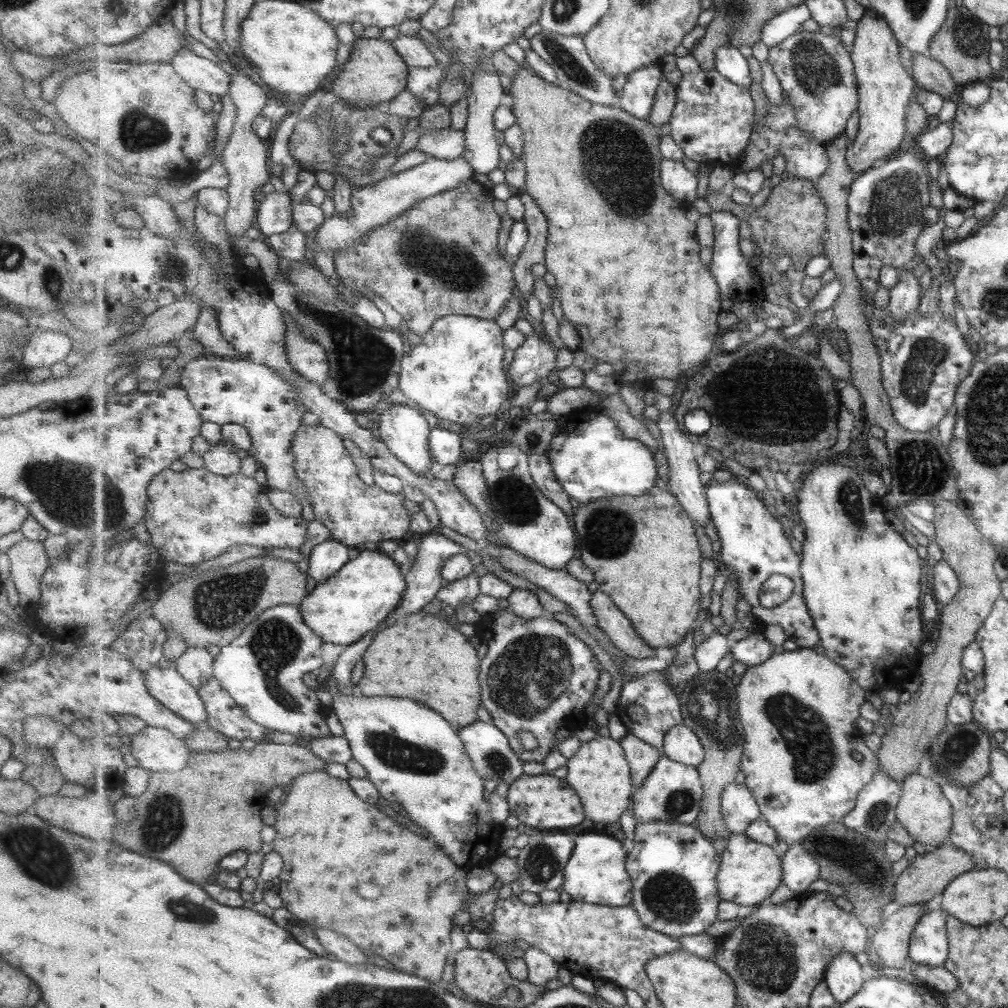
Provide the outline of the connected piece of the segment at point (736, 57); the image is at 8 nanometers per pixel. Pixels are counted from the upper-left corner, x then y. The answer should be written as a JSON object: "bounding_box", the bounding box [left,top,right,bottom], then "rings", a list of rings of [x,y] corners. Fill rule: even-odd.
{"bounding_box":[716,47,754,88],"rings":[[[723,47],[716,51],[716,70],[735,85],[751,88],[754,84],[749,62],[737,47]]]}

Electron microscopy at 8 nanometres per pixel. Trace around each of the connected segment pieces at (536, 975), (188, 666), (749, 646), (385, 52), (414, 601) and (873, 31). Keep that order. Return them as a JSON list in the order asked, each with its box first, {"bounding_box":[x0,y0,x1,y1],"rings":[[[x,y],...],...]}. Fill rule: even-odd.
[{"bounding_box":[523,946,562,987],"rings":[[[529,946],[523,957],[528,964],[530,972],[528,981],[531,984],[545,987],[559,976],[559,968],[562,966],[540,948]]]},{"bounding_box":[175,646,216,690],"rings":[[[191,646],[175,666],[183,678],[199,690],[214,677],[215,660],[216,657],[211,656],[205,647]]]},{"bounding_box":[730,633,775,667],"rings":[[[749,633],[744,639],[731,645],[730,652],[735,661],[749,667],[757,667],[771,659],[775,646],[767,641],[763,633]]]},{"bounding_box":[332,37,410,110],"rings":[[[359,37],[343,71],[334,80],[332,92],[355,109],[369,110],[386,106],[408,88],[410,68],[391,41]]]},{"bounding_box":[392,531,483,616],"rings":[[[434,531],[431,534],[425,534],[419,542],[419,554],[417,554],[417,560],[415,564],[405,571],[405,576],[407,580],[407,591],[403,595],[403,602],[397,607],[395,612],[392,612],[392,616],[395,614],[405,614],[409,615],[412,613],[417,613],[423,611],[424,609],[431,608],[436,601],[439,592],[441,591],[441,586],[443,586],[443,576],[442,570],[445,567],[445,563],[451,559],[451,557],[467,554],[471,558],[474,566],[482,565],[483,560],[479,554],[463,548],[461,544],[449,540],[447,536],[442,536],[440,533]]]},{"bounding_box":[846,8,913,176],"rings":[[[865,8],[864,14],[857,22],[854,44],[850,50],[852,59],[856,67],[856,76],[859,84],[859,129],[856,138],[851,141],[846,159],[849,167],[859,176],[865,174],[867,170],[875,168],[878,164],[889,160],[889,156],[893,156],[899,148],[899,142],[903,138],[903,132],[906,129],[906,113],[905,106],[909,102],[909,96],[913,92],[911,86],[911,78],[905,72],[905,68],[899,62],[899,42],[894,31],[891,30],[891,25],[886,21],[886,18],[874,8]]]}]

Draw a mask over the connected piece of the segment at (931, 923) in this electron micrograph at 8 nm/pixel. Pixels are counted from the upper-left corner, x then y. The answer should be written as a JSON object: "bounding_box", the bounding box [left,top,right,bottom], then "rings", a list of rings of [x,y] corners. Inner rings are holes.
{"bounding_box":[909,909,949,966],"rings":[[[939,909],[927,910],[910,934],[909,957],[912,962],[929,966],[943,966],[949,954],[946,937],[946,918]]]}

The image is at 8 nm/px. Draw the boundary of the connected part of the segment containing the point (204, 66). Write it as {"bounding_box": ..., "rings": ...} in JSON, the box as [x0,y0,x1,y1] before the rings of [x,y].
{"bounding_box":[172,49,232,97],"rings":[[[183,49],[172,61],[175,71],[191,87],[206,92],[211,97],[225,97],[230,92],[232,76],[229,76],[220,64],[197,56],[195,52]]]}

